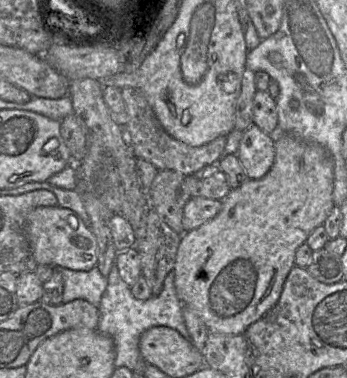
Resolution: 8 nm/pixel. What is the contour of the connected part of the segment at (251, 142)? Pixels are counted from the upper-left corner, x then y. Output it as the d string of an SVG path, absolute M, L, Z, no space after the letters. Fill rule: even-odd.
M252 124L243 133L239 143L237 156L249 179L261 179L269 172L274 164L275 135L269 135L257 125Z

